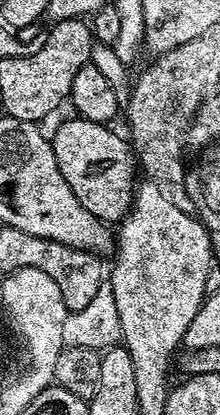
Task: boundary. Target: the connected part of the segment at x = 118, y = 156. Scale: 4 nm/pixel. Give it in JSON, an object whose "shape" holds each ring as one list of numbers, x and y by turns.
{"shape":[[71,118,50,135,58,169,62,169,62,177,66,177,66,185,70,185,74,197,82,201,82,209,94,213,94,217,103,223,119,224,132,206,134,188,138,183,137,158,129,140,123,134,120,136,111,131,111,126,89,119]]}

